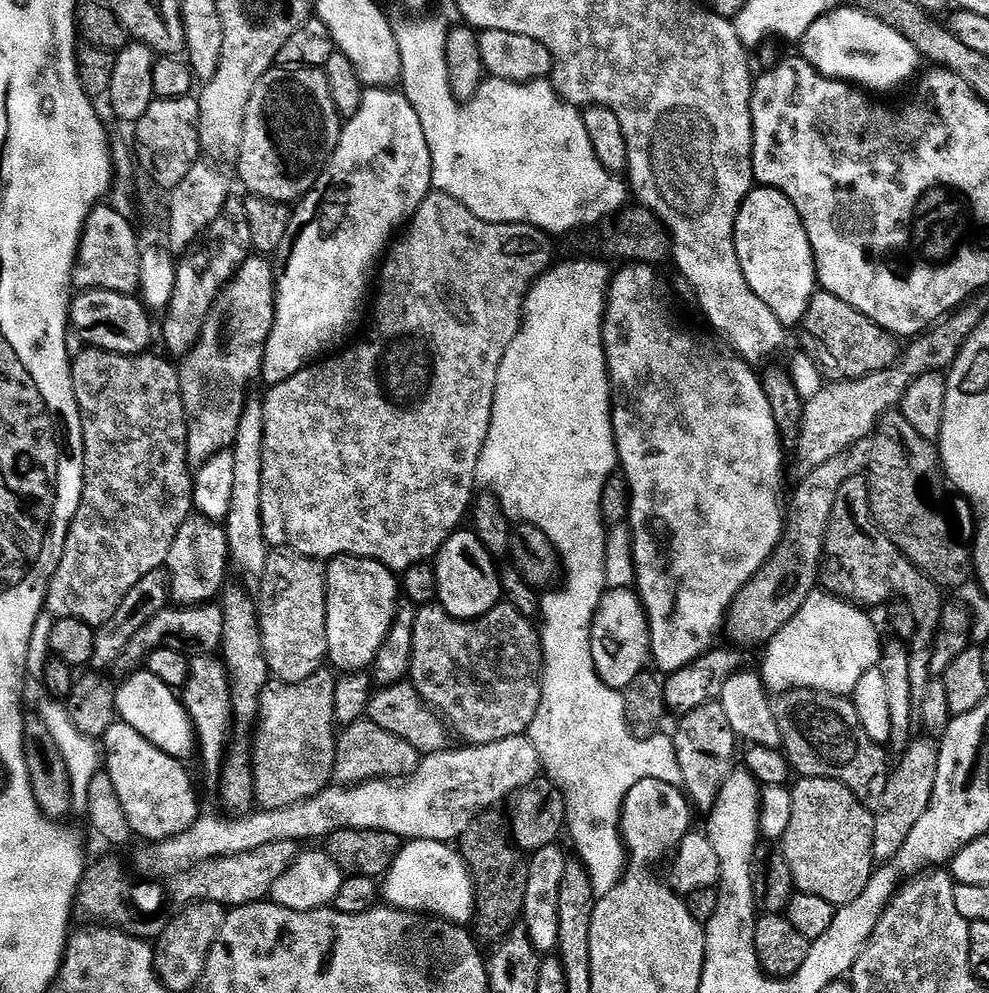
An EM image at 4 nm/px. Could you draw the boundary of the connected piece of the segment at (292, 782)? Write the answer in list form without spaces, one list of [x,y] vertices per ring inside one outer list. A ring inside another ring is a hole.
[[[327,670],[315,672],[310,678],[306,678],[302,682],[294,682],[288,684],[284,680],[275,678],[269,679],[268,685],[262,690],[260,695],[260,711],[258,713],[258,725],[260,729],[256,732],[256,745],[250,748],[250,763],[252,765],[252,781],[254,782],[254,790],[256,791],[256,804],[261,809],[278,810],[280,807],[294,806],[295,803],[301,803],[306,799],[312,799],[319,792],[323,791],[333,783],[333,772],[335,770],[336,758],[336,741],[338,739],[338,728],[335,718],[335,688],[337,677],[331,676]]]

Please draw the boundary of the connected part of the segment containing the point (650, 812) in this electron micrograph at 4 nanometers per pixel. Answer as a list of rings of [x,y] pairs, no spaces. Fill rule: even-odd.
[[[644,779],[638,782],[627,794],[621,812],[621,835],[631,865],[632,862],[636,866],[659,863],[669,846],[679,843],[689,833],[690,812],[692,813],[691,803],[676,784],[666,783],[662,779]],[[652,848],[660,848],[665,852],[652,852]]]

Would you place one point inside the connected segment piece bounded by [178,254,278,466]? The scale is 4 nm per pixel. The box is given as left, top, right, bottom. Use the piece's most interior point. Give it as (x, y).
(213, 377)

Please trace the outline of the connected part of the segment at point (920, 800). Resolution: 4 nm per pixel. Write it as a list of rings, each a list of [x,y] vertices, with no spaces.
[[[927,734],[919,735],[906,747],[902,757],[900,768],[891,776],[888,784],[886,782],[883,785],[878,798],[880,804],[874,812],[872,854],[873,859],[878,862],[890,862],[899,855],[906,838],[927,810],[933,796],[934,782],[937,780],[939,743]]]

